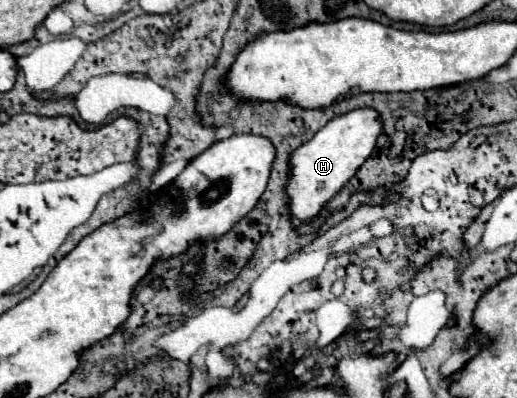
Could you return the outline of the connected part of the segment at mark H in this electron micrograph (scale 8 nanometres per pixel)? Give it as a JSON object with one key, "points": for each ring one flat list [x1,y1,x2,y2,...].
{"points":[[352,110,350,114,332,118,322,130,318,130,318,134,314,134,312,140,308,140,306,144,292,150,290,158,288,158,288,180,284,184,284,192,288,198,288,210,290,210,292,218,296,218,304,224,316,220,320,210,352,180,352,176,358,172,358,168,372,154,374,142,380,132,382,132,382,124,378,122,378,114,374,114,374,110]]}

